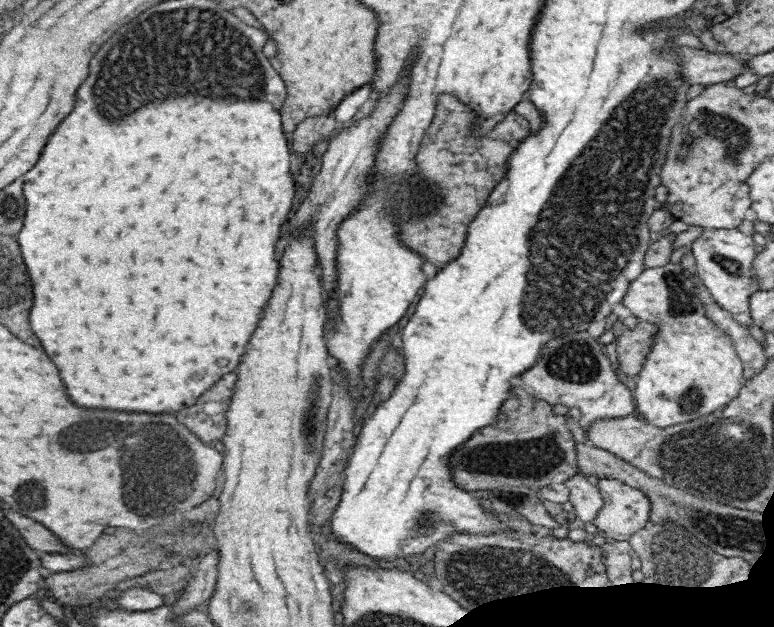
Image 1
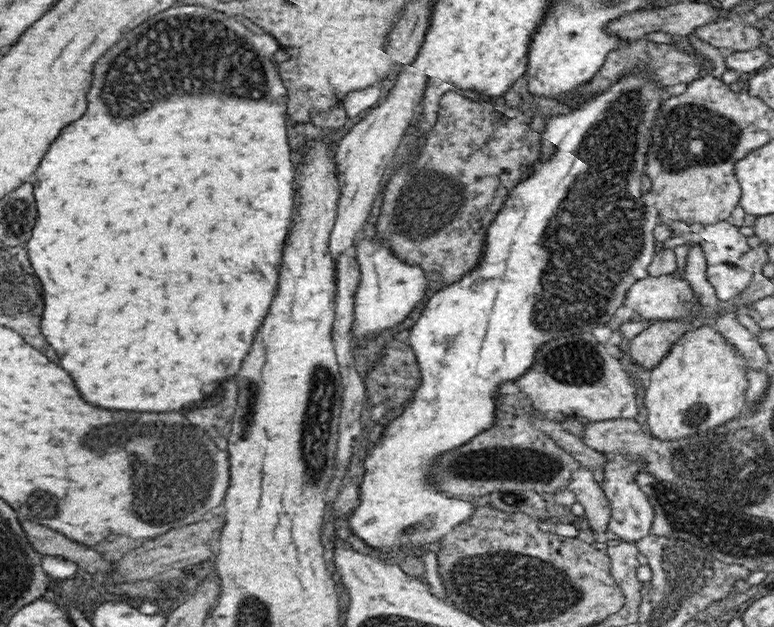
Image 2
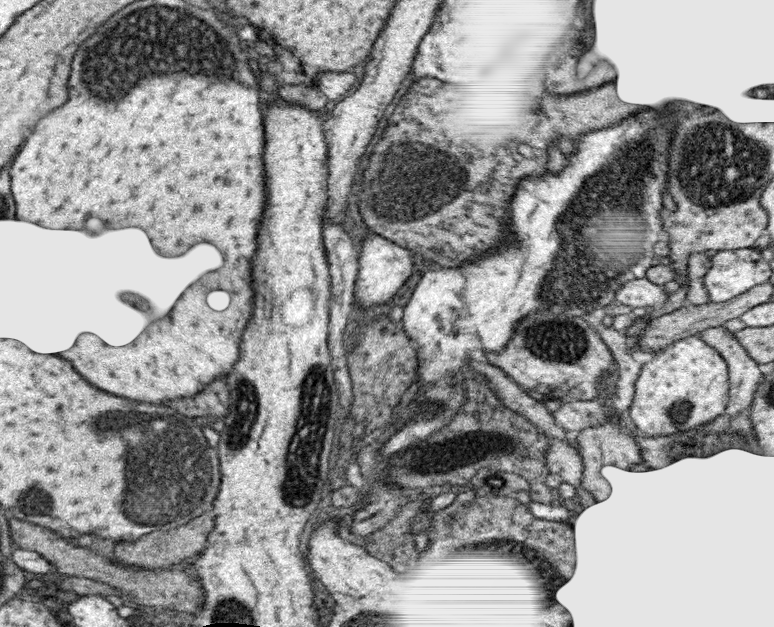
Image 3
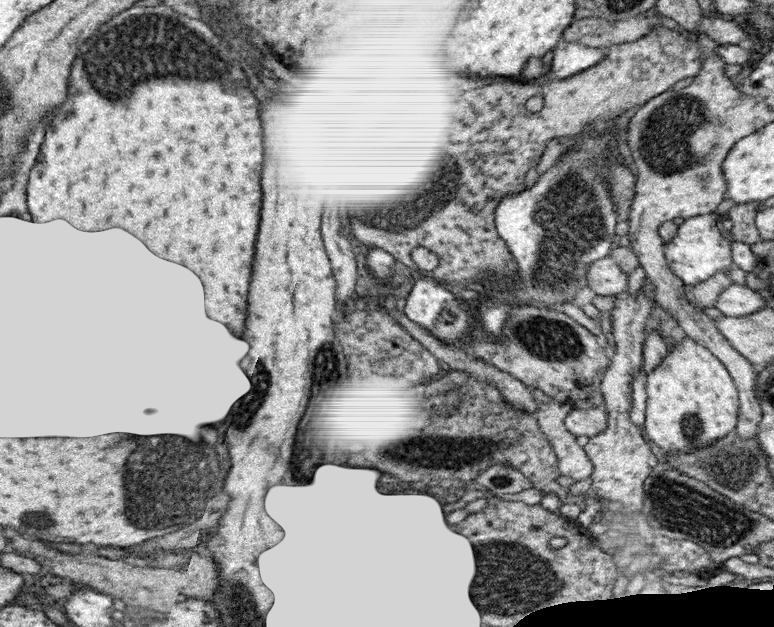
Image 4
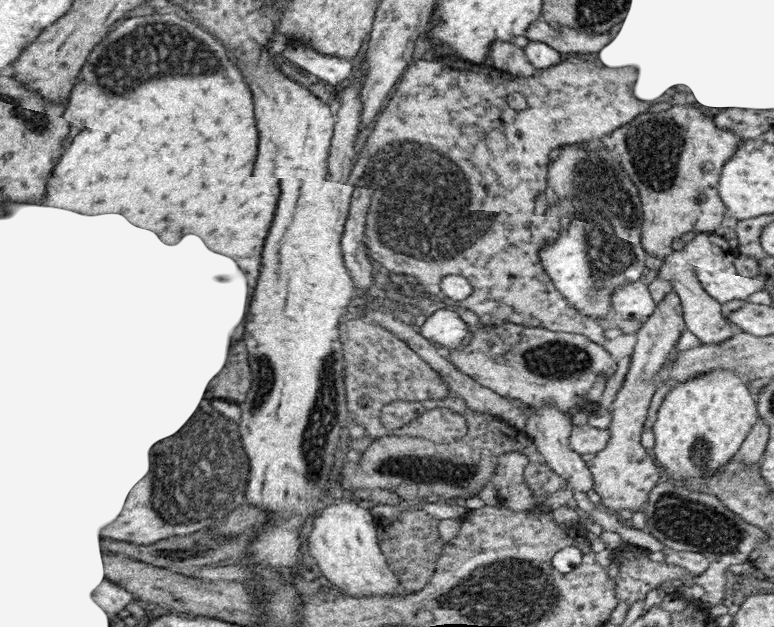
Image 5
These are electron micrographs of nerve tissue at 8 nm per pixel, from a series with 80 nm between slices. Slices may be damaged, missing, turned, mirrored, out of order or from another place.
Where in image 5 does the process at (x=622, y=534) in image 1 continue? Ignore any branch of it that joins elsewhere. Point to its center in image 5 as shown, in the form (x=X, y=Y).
(x=622, y=474)

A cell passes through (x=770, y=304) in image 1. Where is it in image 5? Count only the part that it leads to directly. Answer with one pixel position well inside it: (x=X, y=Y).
(x=759, y=320)

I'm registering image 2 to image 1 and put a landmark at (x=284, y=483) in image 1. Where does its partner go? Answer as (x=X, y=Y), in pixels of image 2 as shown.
(x=293, y=488)

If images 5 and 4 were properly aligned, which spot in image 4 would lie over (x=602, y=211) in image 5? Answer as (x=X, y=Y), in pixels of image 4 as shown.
(x=594, y=192)

